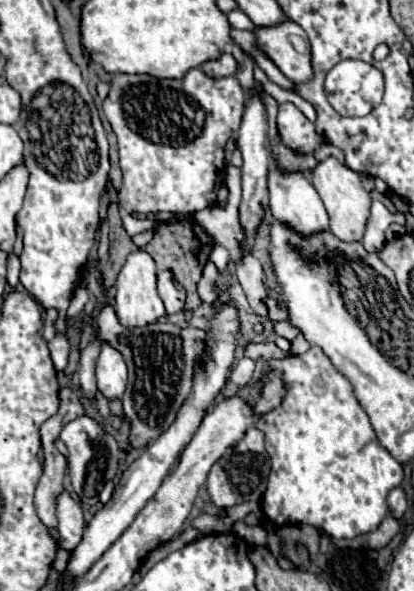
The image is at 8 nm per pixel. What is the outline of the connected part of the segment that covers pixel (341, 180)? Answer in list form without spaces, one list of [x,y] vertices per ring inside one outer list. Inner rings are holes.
[[[330,156],[318,162],[318,166],[310,172],[310,180],[326,206],[326,212],[330,216],[330,230],[334,232],[334,236],[338,236],[344,242],[362,240],[366,220],[370,214],[370,194],[362,186],[362,176]]]

